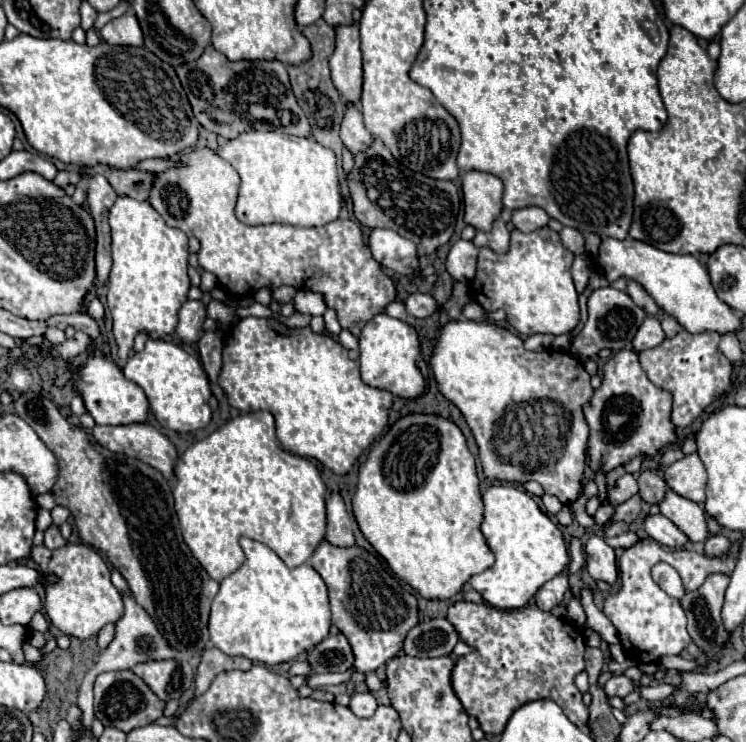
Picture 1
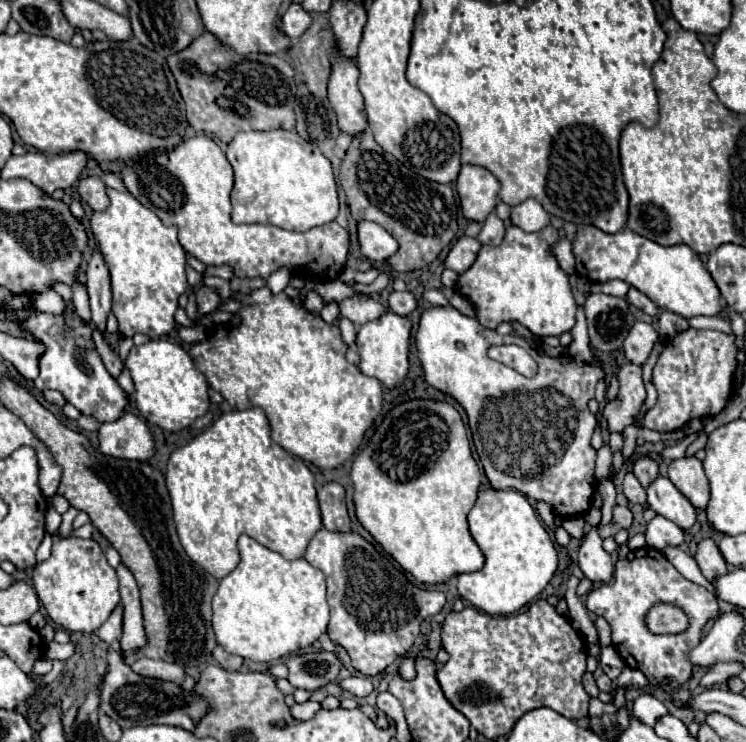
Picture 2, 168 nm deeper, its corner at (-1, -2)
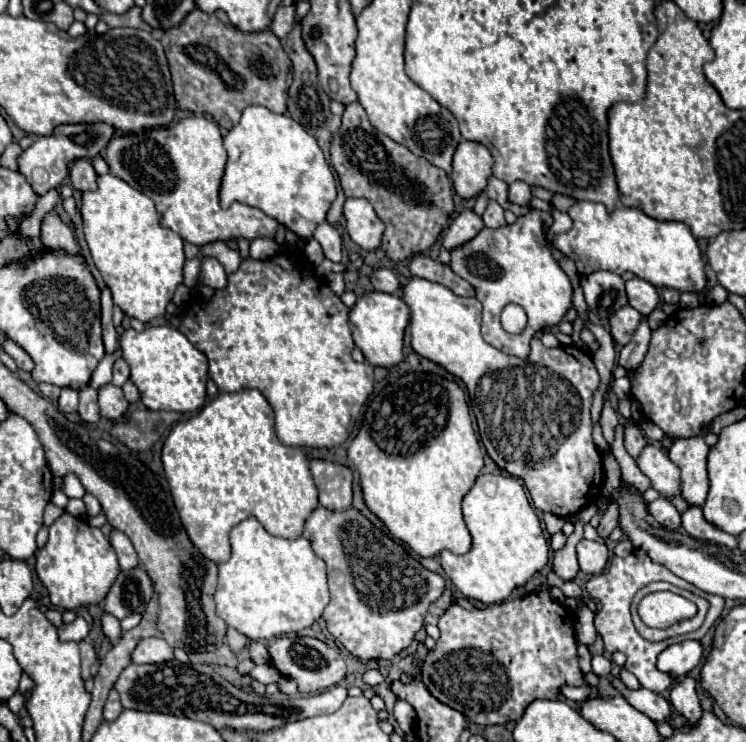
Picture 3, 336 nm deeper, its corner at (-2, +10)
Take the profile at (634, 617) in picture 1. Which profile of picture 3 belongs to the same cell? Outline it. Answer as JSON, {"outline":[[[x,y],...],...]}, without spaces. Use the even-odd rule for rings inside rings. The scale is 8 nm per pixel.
{"outline":[[[634,550],[634,552],[628,554],[626,558],[614,556],[606,572],[594,574],[594,576],[588,580],[586,590],[588,590],[588,594],[590,594],[594,600],[600,602],[600,612],[598,612],[596,618],[594,618],[594,626],[596,626],[598,634],[602,636],[606,650],[608,650],[610,654],[612,654],[614,650],[626,654],[628,660],[626,660],[624,666],[638,678],[640,686],[642,686],[642,688],[648,688],[648,690],[652,690],[652,692],[658,692],[658,694],[664,692],[664,690],[668,690],[668,688],[674,684],[674,680],[672,680],[668,674],[664,674],[664,672],[656,672],[656,656],[658,656],[664,648],[668,648],[668,646],[672,646],[672,644],[678,644],[678,642],[682,642],[682,640],[700,640],[700,638],[710,630],[710,626],[714,626],[714,622],[722,616],[725,608],[725,599],[722,598],[722,596],[708,596],[706,592],[700,592],[698,588],[692,588],[692,584],[688,584],[686,580],[674,576],[670,570],[654,564],[654,562],[648,558],[648,554],[646,554],[646,552],[640,552],[640,550]],[[656,580],[670,582],[670,584],[674,584],[674,586],[678,586],[678,588],[688,588],[690,592],[694,592],[694,594],[698,594],[698,596],[702,596],[702,598],[706,598],[706,600],[710,602],[708,616],[706,616],[704,624],[702,624],[696,632],[690,632],[690,634],[684,634],[684,636],[676,636],[676,638],[668,638],[668,640],[664,640],[664,642],[648,642],[648,640],[644,640],[644,638],[636,632],[636,628],[634,628],[634,624],[632,624],[632,616],[630,616],[630,602],[632,602],[634,594],[636,594],[642,586],[646,586],[646,584],[650,584],[650,582],[656,582]]]}

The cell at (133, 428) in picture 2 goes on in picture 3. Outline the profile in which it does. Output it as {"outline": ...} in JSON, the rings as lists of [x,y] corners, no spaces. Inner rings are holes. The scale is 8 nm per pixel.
{"outline":[[[106,384],[98,388],[98,406],[100,406],[100,414],[110,420],[118,420],[128,410],[128,402],[124,400],[122,388],[114,384]]]}

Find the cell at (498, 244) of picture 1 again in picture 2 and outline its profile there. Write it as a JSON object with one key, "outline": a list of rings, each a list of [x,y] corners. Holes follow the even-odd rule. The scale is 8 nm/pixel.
{"outline":[[[489,214],[489,218],[483,224],[483,230],[479,232],[477,240],[481,244],[489,244],[489,246],[499,246],[505,238],[505,224],[497,214]]]}

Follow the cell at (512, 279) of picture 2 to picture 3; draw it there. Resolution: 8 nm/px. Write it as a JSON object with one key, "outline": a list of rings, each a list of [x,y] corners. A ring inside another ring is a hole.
{"outline":[[[530,210],[530,214],[520,216],[514,224],[506,224],[496,230],[482,228],[478,236],[450,250],[452,272],[456,272],[460,278],[468,280],[474,286],[476,298],[484,306],[482,314],[484,340],[512,356],[528,354],[530,338],[538,330],[550,330],[552,326],[560,324],[564,314],[572,306],[570,280],[562,272],[558,262],[552,258],[550,250],[546,248],[542,236],[544,224],[552,224],[550,214],[542,210]],[[510,302],[520,304],[528,314],[528,326],[524,334],[508,334],[500,326],[500,312]]]}

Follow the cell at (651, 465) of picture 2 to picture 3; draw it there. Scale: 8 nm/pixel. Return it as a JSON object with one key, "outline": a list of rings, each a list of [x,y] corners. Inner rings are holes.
{"outline":[[[632,420],[630,424],[626,424],[626,428],[624,428],[624,446],[626,446],[628,454],[636,458],[640,454],[640,450],[644,448],[644,444],[646,444],[646,438],[642,436],[640,422]]]}

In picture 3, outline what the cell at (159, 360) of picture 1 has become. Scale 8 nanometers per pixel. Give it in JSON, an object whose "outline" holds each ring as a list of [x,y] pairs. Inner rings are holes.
{"outline":[[[150,326],[142,332],[126,328],[120,336],[122,358],[130,366],[130,380],[140,392],[140,400],[148,410],[196,412],[206,402],[208,358],[190,340],[170,326]]]}

